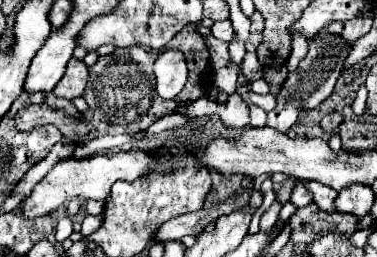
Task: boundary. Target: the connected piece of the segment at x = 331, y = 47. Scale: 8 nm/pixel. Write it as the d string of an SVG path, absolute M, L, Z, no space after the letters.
M325 29L315 39L311 39L311 43L309 43L309 59L311 61L307 61L307 79L301 79L301 71L291 73L287 77L287 81L281 87L281 91L277 91L277 107L271 113L267 113L267 123L265 125L285 133L297 121L299 107L317 109L333 93L335 81L337 81L337 77L343 71L343 59L347 57L349 49L351 47L343 41L341 35L331 35Z

